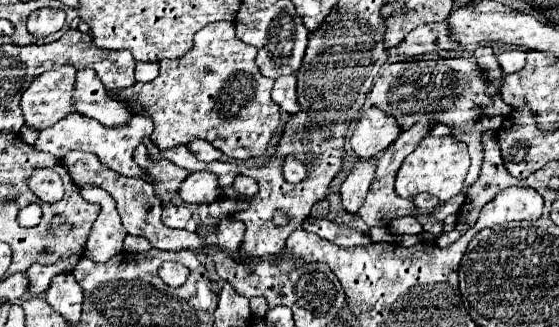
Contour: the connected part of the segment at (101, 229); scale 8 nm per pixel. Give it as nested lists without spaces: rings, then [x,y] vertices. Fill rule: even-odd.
[[[79,187],[79,191],[87,201],[101,205],[85,245],[85,255],[93,261],[107,261],[109,257],[123,251],[123,239],[127,235],[115,209],[115,201],[99,187]]]

